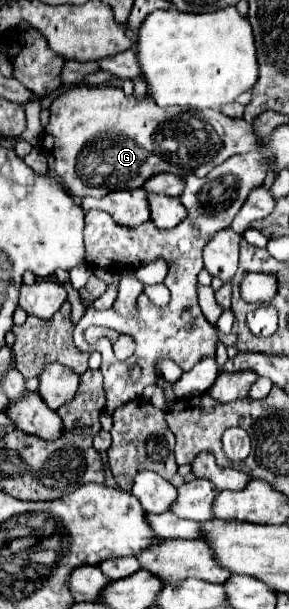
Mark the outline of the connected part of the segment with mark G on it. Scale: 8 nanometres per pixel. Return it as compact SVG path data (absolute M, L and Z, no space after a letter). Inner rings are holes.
M74 86L52 102L50 114L52 116L48 128L44 130L42 150L48 158L50 170L62 178L62 184L74 198L102 198L114 190L142 188L148 178L162 172L178 176L194 174L202 178L230 156L246 154L262 146L262 138L256 136L254 126L246 120L224 116L220 110L180 110L174 114L172 110L160 108L150 96L126 96L122 88L114 86Z

